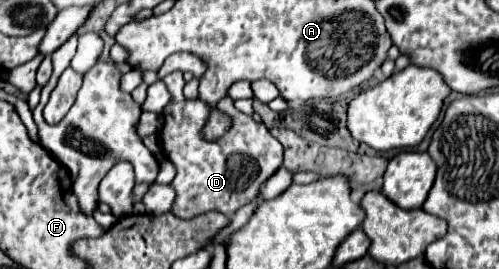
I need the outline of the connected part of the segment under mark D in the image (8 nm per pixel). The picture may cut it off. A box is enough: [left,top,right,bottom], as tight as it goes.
[160,70,282,218]

